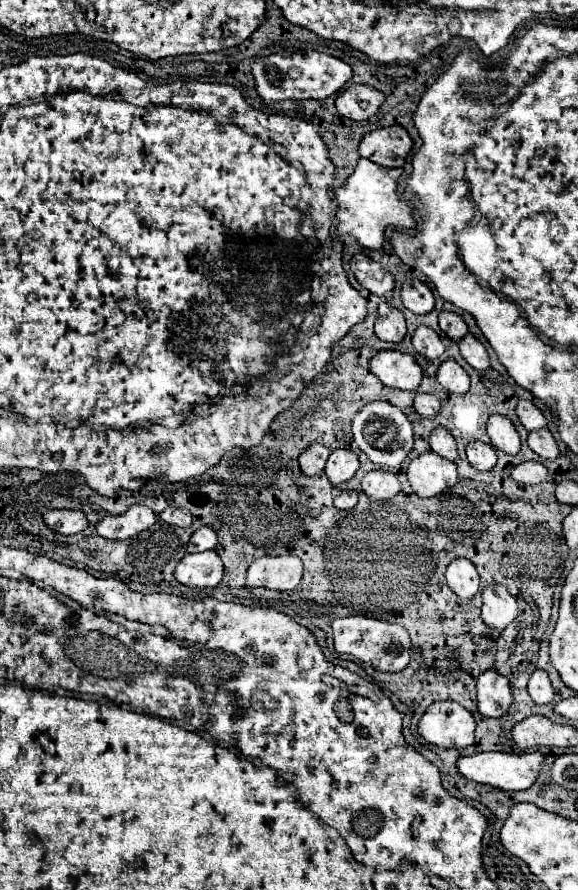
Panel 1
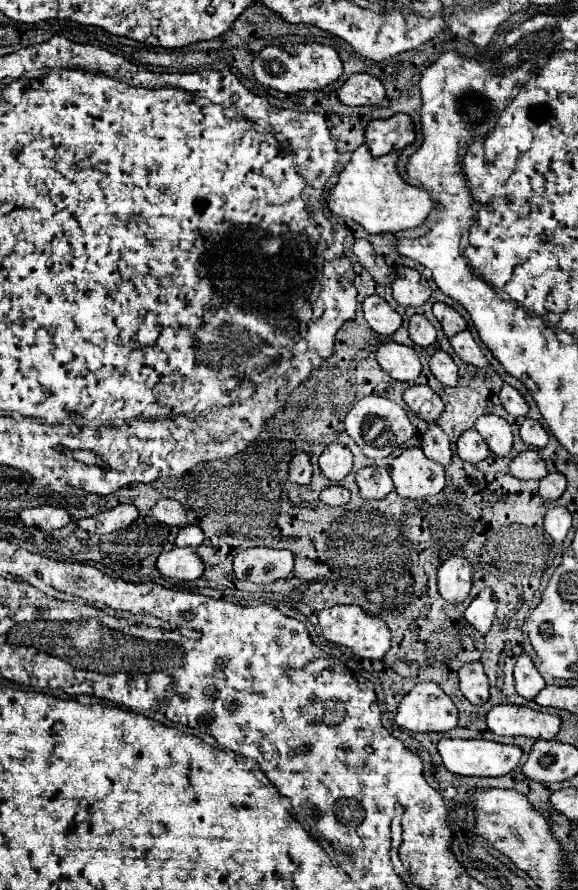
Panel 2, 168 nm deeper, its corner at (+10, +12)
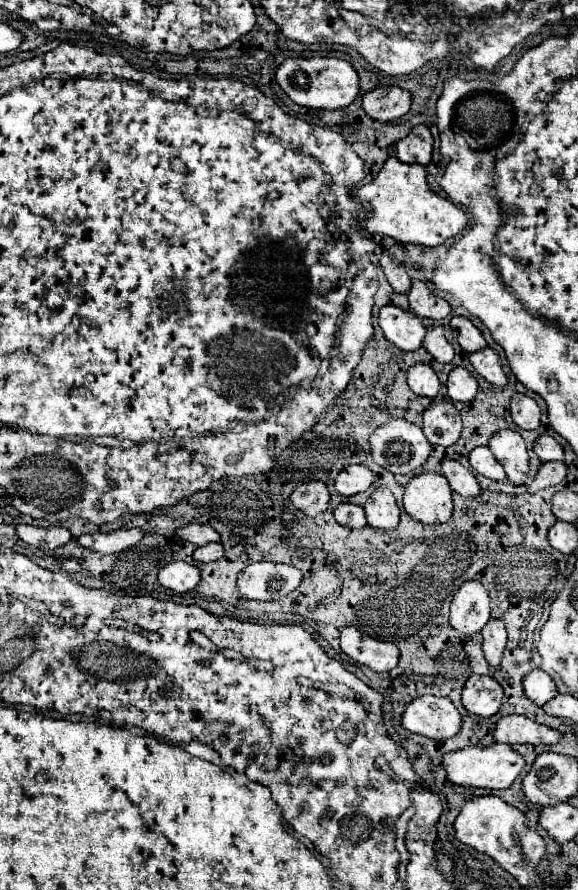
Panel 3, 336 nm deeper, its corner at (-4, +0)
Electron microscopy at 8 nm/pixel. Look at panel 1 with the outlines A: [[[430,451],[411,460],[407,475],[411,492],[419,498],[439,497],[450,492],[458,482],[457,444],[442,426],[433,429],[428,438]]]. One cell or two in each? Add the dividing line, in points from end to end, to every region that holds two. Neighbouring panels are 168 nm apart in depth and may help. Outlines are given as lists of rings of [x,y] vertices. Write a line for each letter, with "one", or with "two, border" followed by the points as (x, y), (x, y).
A: two, border (430, 451), (434, 451), (455, 463)

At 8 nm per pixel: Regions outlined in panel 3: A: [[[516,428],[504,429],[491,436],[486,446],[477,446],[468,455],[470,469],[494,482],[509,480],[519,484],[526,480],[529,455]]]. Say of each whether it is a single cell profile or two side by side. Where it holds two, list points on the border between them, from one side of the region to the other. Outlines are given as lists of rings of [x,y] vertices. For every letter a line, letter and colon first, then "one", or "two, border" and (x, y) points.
A: two, border (487, 444), (487, 447), (502, 467), (507, 478)

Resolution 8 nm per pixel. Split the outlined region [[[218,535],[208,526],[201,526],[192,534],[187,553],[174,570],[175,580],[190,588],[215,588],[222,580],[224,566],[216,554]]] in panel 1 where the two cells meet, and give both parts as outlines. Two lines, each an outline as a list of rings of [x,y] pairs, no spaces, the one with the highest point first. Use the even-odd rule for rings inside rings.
[[[201,526],[192,534],[187,544],[187,553],[206,552],[206,550],[215,550],[218,545],[218,535],[215,530],[208,526]]]
[[[215,550],[186,553],[174,570],[175,580],[190,588],[215,588],[222,580],[224,566]]]

